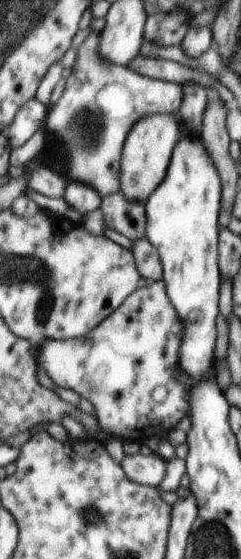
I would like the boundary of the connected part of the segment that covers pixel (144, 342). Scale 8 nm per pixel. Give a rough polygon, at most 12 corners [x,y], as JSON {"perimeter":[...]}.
{"perimeter":[[160,281],[36,360],[142,444],[188,416],[182,322]]}

